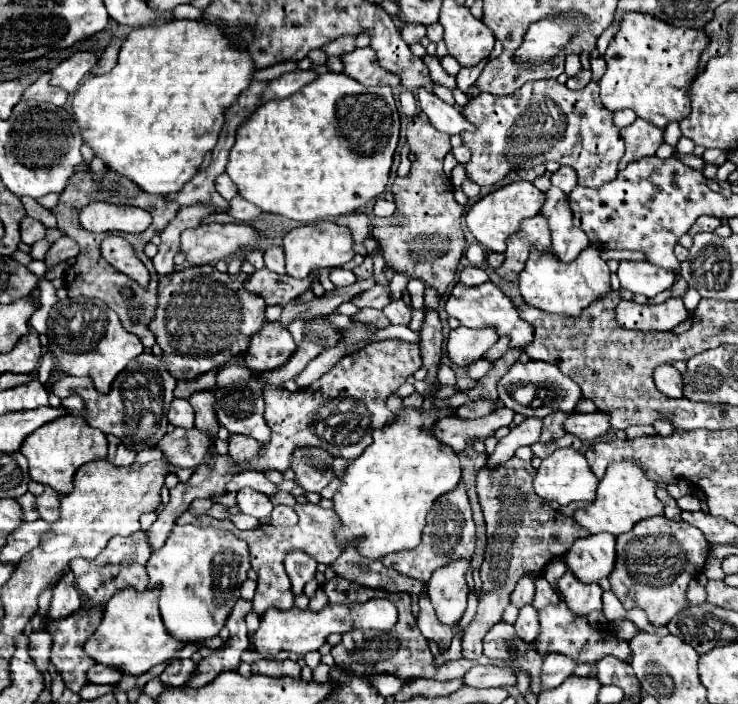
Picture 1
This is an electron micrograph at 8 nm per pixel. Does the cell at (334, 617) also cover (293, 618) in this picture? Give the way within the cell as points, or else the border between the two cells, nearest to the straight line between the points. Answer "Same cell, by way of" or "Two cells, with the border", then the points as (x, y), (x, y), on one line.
Same cell, by way of (313, 628)

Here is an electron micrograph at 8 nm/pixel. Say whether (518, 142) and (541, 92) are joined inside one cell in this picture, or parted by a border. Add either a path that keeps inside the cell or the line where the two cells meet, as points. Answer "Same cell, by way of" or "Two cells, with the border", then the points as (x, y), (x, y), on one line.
Same cell, by way of (534, 117)

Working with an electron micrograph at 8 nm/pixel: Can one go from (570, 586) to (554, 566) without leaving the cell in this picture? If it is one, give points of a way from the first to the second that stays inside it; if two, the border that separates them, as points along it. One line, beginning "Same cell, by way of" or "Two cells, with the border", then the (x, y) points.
Two cells, with the border (556, 590), (558, 579), (568, 570)

